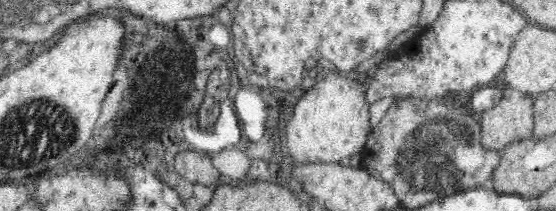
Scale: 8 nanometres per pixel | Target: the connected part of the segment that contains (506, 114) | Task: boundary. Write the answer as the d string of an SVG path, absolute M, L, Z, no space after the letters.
M506 87L497 103L482 113L482 144L503 150L510 142L532 136L536 95Z

